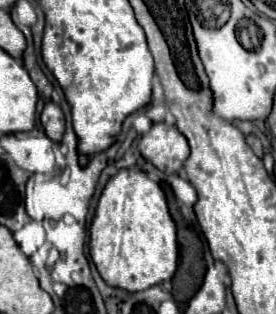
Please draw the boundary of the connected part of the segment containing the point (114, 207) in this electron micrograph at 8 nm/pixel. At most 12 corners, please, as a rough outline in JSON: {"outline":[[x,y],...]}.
{"outline":[[135,168],[105,184],[89,228],[101,278],[139,292],[173,278],[177,232]]}

